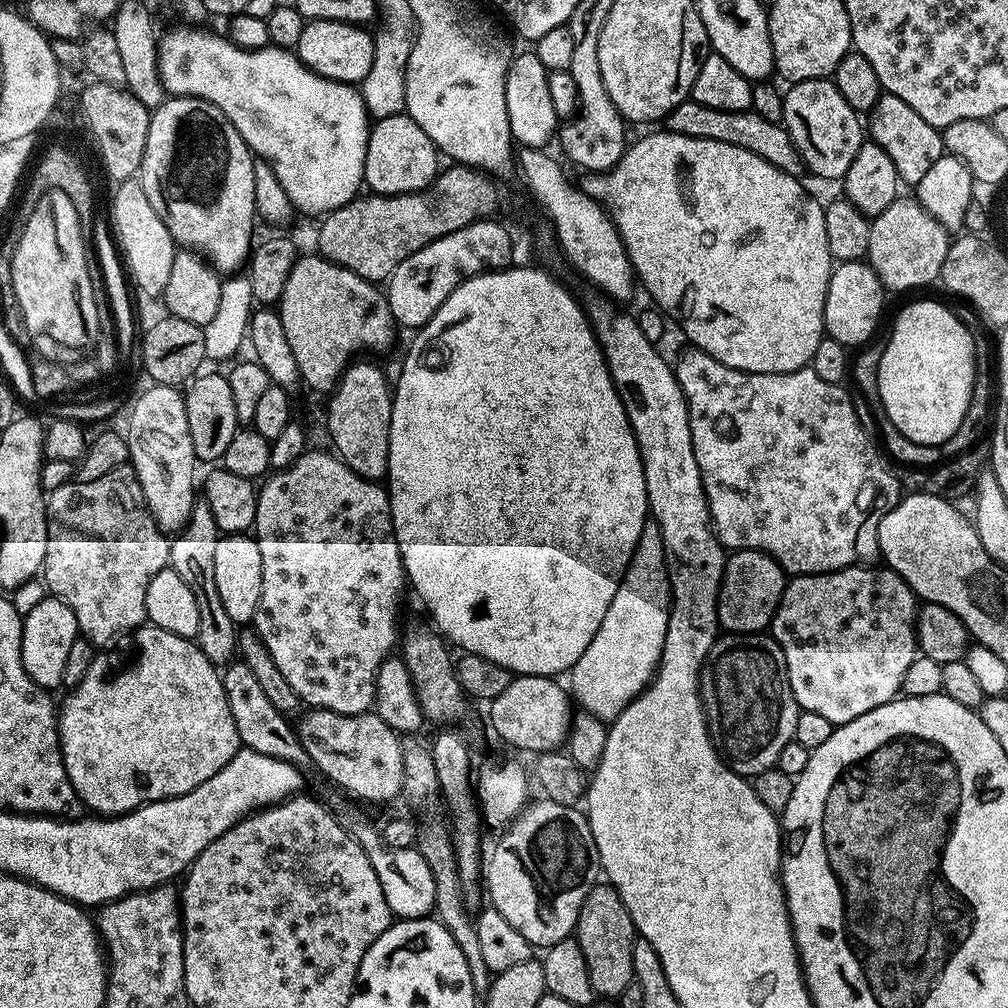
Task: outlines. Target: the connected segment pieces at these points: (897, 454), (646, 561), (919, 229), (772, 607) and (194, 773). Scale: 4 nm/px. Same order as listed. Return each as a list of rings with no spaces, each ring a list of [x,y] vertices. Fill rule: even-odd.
[[[878,342],[869,343],[867,346],[859,349],[860,357],[853,359],[850,364],[850,376],[860,387],[860,392],[864,395],[864,400],[868,403],[868,408],[872,411],[872,420],[876,423],[876,428],[880,431],[879,439],[882,441],[882,448],[885,453],[893,461],[897,460],[900,464],[928,464],[927,466],[935,466],[945,459],[945,457],[957,456],[962,450],[966,450],[970,445],[976,443],[981,435],[980,427],[984,424],[984,419],[989,419],[990,408],[988,412],[988,403],[994,400],[994,364],[984,358],[976,361],[976,381],[972,387],[972,397],[970,398],[970,406],[966,410],[966,418],[962,418],[962,426],[958,426],[958,430],[950,438],[946,438],[946,442],[942,445],[938,444],[915,444],[906,438],[906,434],[902,434],[898,430],[898,426],[894,426],[894,422],[890,422],[890,418],[884,409],[882,398],[878,394],[878,382],[876,375],[878,374],[878,366],[880,359],[884,353],[884,344]],[[992,372],[992,376],[991,376]],[[884,439],[884,444],[883,440]],[[892,456],[893,457],[892,457]]]
[[[645,530],[620,580],[614,602],[610,602],[602,626],[598,626],[598,634],[590,638],[590,646],[582,650],[582,658],[578,658],[570,670],[570,692],[583,711],[600,721],[611,722],[647,688],[656,674],[656,665],[660,663],[662,646],[666,642],[671,602],[672,587],[668,581],[662,534],[659,530]]]
[[[897,195],[894,202],[890,202],[890,206],[886,206],[886,210],[882,210],[882,214],[871,217],[870,220],[870,246],[868,247],[868,255],[866,262],[874,270],[874,274],[878,274],[881,284],[889,293],[904,292],[907,288],[920,288],[923,284],[939,281],[940,271],[942,270],[942,262],[946,262],[946,254],[950,243],[950,233],[947,228],[943,228],[931,214],[929,214],[920,205],[919,200],[911,195]]]
[[[736,550],[724,561],[724,577],[718,594],[718,618],[728,634],[760,634],[771,625],[780,596],[784,593],[786,573],[764,552]]]
[[[141,626],[131,633],[132,648],[125,652],[112,652],[109,656],[93,655],[90,670],[78,682],[75,688],[67,693],[64,704],[58,708],[58,723],[60,725],[60,753],[66,766],[66,774],[78,794],[81,805],[85,809],[91,810],[96,814],[103,814],[105,817],[118,816],[126,812],[132,812],[140,807],[141,804],[153,804],[159,800],[169,800],[175,796],[186,794],[194,790],[194,786],[202,786],[206,778],[214,778],[230,758],[239,752],[242,745],[238,738],[238,730],[234,726],[234,714],[230,714],[230,702],[226,702],[226,690],[221,673],[217,665],[202,654],[202,650],[196,645],[195,640],[187,640],[178,634],[170,634],[170,630],[162,630],[155,626]]]

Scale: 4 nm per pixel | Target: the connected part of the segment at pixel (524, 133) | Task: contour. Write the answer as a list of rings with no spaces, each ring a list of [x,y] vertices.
[[[517,51],[513,55],[508,73],[506,74],[506,118],[510,118],[510,130],[513,141],[523,148],[547,149],[548,143],[553,143],[558,132],[558,117],[554,110],[554,98],[550,98],[550,82],[548,81],[548,68],[542,66],[542,58],[536,56],[535,51]]]

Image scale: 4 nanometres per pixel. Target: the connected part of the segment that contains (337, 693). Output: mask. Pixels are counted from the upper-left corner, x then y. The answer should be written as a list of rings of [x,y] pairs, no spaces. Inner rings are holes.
[[[306,450],[296,459],[296,461],[289,466],[289,468],[281,468],[273,471],[259,485],[256,493],[256,522],[254,525],[254,539],[258,542],[258,550],[262,550],[262,598],[258,602],[258,610],[256,611],[256,618],[254,621],[254,631],[260,635],[262,642],[266,644],[266,650],[270,650],[270,658],[274,658],[274,666],[278,666],[278,671],[286,677],[286,682],[290,682],[294,694],[298,694],[298,698],[309,709],[325,708],[334,714],[346,714],[353,716],[354,714],[362,714],[369,711],[374,704],[374,690],[376,689],[376,675],[378,674],[378,666],[382,666],[382,662],[390,655],[393,655],[395,646],[398,644],[398,628],[396,632],[396,615],[400,612],[400,595],[403,594],[404,588],[406,592],[406,577],[404,574],[404,560],[400,557],[400,547],[396,541],[396,535],[392,529],[392,507],[388,501],[388,489],[383,483],[367,480],[358,474],[354,474],[354,470],[350,470],[350,466],[346,466],[344,461],[339,456],[328,452],[312,452],[313,450]]]

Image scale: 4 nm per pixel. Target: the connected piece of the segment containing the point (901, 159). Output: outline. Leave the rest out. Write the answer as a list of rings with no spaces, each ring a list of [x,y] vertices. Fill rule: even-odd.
[[[881,95],[880,101],[872,107],[870,119],[872,119],[871,140],[878,146],[882,146],[886,154],[890,154],[890,159],[893,160],[901,181],[905,185],[920,184],[922,178],[926,178],[930,166],[934,166],[934,162],[938,162],[938,158],[945,155],[941,129],[930,126],[926,118],[914,114],[914,110],[910,110],[910,106],[902,102],[902,98]]]

